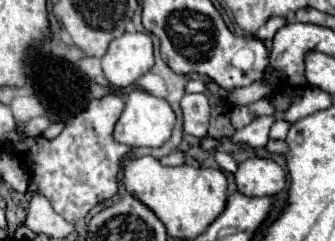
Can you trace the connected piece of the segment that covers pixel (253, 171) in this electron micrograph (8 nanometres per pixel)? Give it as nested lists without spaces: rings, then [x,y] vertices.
[[[247,158],[235,172],[235,184],[245,196],[273,196],[285,188],[287,178],[275,160]]]

